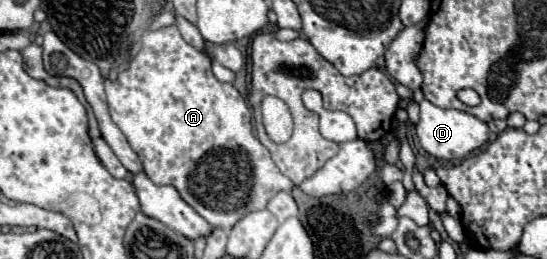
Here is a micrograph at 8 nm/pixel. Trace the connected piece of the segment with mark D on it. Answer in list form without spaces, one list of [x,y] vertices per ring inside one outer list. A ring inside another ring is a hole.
[[[421,101],[419,107],[421,107],[421,121],[415,127],[419,143],[429,155],[433,155],[437,159],[455,159],[455,157],[463,159],[463,157],[471,155],[473,151],[481,149],[489,141],[487,123],[479,121],[477,117],[473,117],[469,113],[463,113],[457,109],[441,109],[429,101]]]

